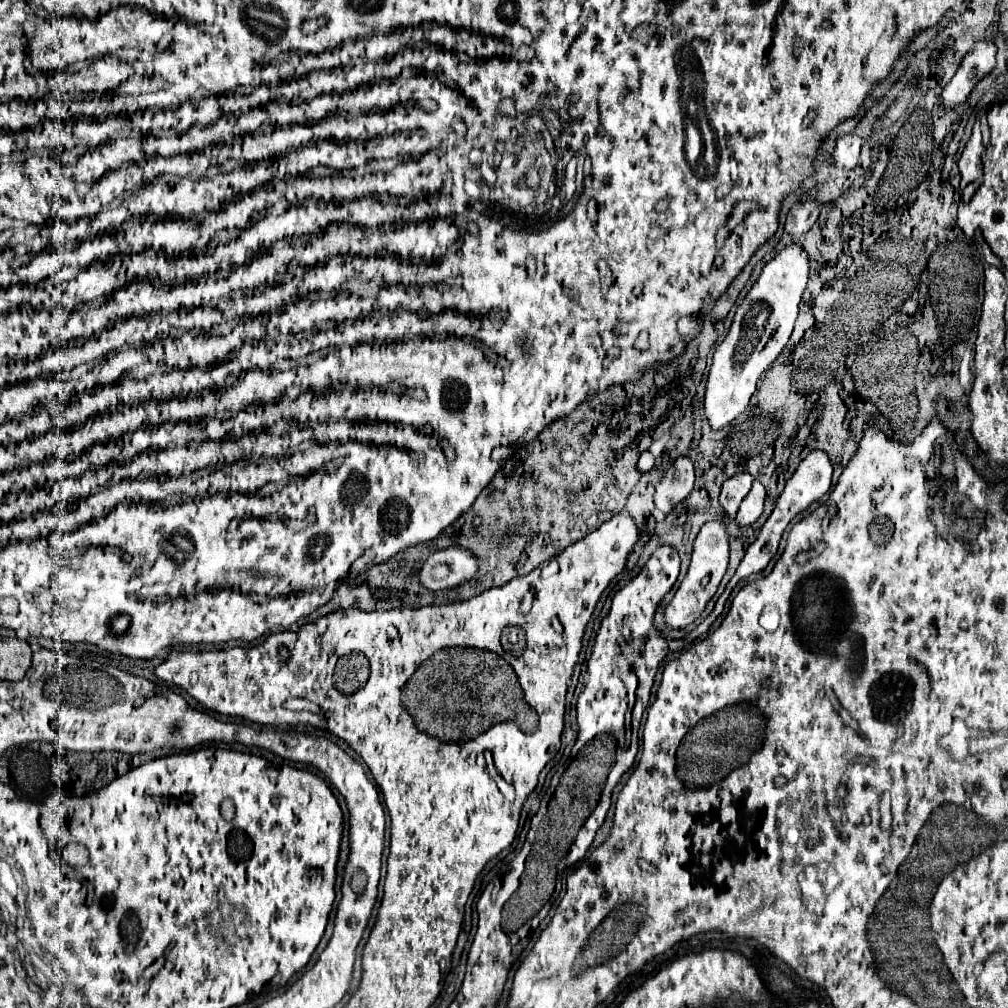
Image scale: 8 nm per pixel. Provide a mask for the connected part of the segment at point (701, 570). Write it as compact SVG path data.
M711 522L705 528L707 528L707 532L699 534L695 544L693 544L693 556L691 556L689 572L683 578L683 582L679 584L677 594L671 598L671 602L665 606L665 612L663 612L665 624L673 630L685 628L687 624L691 624L693 620L699 618L699 614L705 610L707 602L717 592L717 586L719 586L721 578L725 576L725 570L729 564L729 534L725 532L725 528L717 526L717 522Z

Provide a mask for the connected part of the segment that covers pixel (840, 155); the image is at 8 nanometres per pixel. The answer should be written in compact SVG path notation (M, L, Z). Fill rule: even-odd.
M843 136L837 140L837 146L835 146L835 164L841 164L845 168L855 168L859 164L859 152L861 152L861 144L863 140L857 138L857 136Z

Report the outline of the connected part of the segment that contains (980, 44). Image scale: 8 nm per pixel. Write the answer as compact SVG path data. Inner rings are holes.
M977 40L973 44L973 48L963 58L959 70L941 92L941 104L945 110L953 110L955 106L963 104L969 98L975 84L995 68L997 64L995 56L997 56L995 42Z

